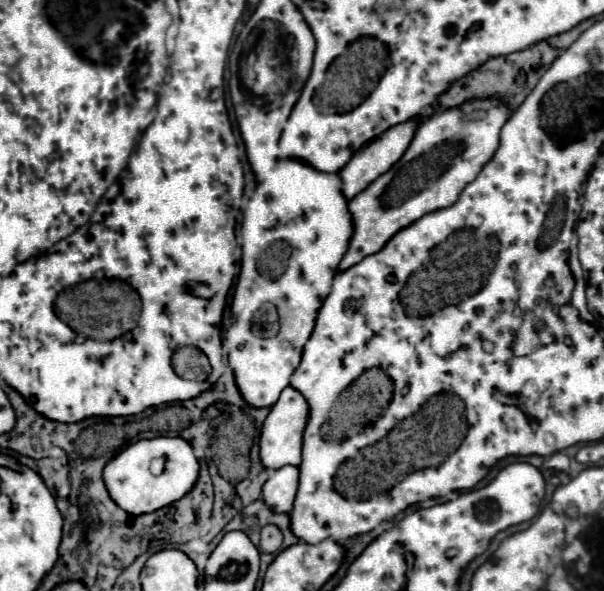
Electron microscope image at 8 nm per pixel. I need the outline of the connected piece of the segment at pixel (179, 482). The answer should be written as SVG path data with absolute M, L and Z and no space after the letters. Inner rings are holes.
M156 437L138 441L126 447L104 469L104 483L108 487L110 497L116 501L118 507L128 511L130 515L152 513L180 501L186 493L192 491L198 477L200 477L200 463L192 451L192 445L182 437ZM156 457L166 459L166 467L160 477L150 473L150 461Z

